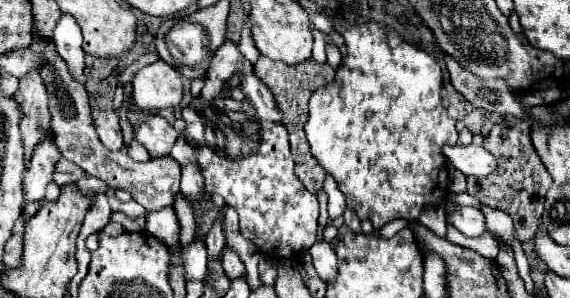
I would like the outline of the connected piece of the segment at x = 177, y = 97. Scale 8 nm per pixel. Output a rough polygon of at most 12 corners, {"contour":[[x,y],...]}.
{"contour":[[164,60],[132,78],[140,108],[174,108],[182,76]]}

